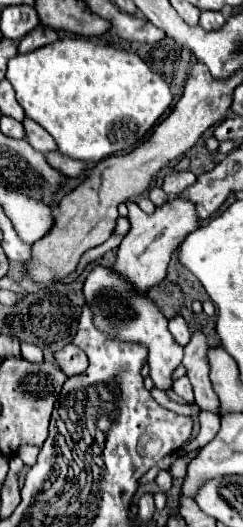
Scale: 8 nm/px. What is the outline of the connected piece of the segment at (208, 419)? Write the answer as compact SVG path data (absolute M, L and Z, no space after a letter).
M201 411L199 413L199 421L199 434L185 447L187 451L197 450L198 448L200 449L204 447L219 431L220 416L208 411Z

